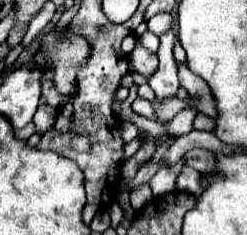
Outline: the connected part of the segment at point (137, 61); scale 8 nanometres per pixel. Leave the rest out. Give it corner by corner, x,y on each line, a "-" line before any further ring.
136,44
134,52
130,56
132,56
132,68
136,72
140,72
144,78
152,78
154,70
158,68
158,56
152,54
152,52
148,52
140,44

